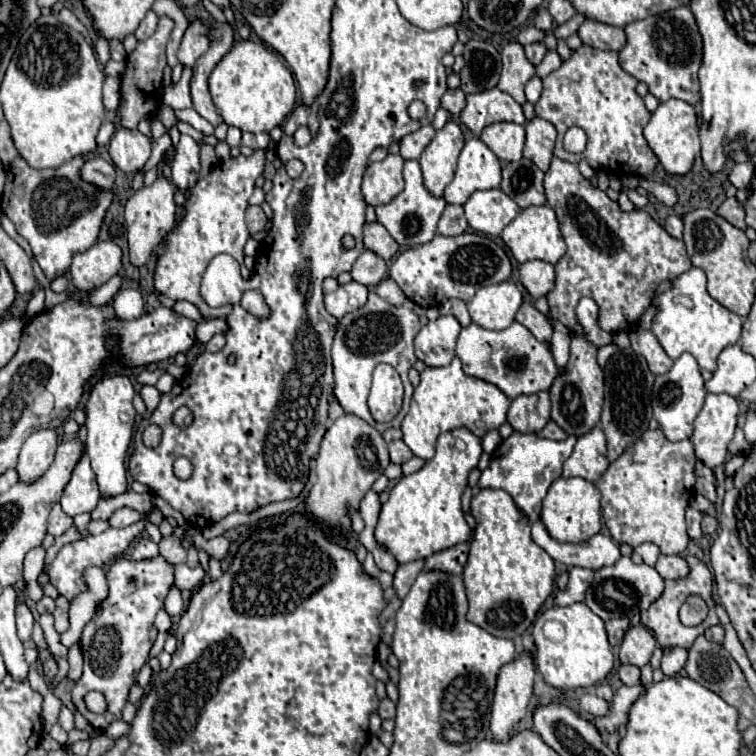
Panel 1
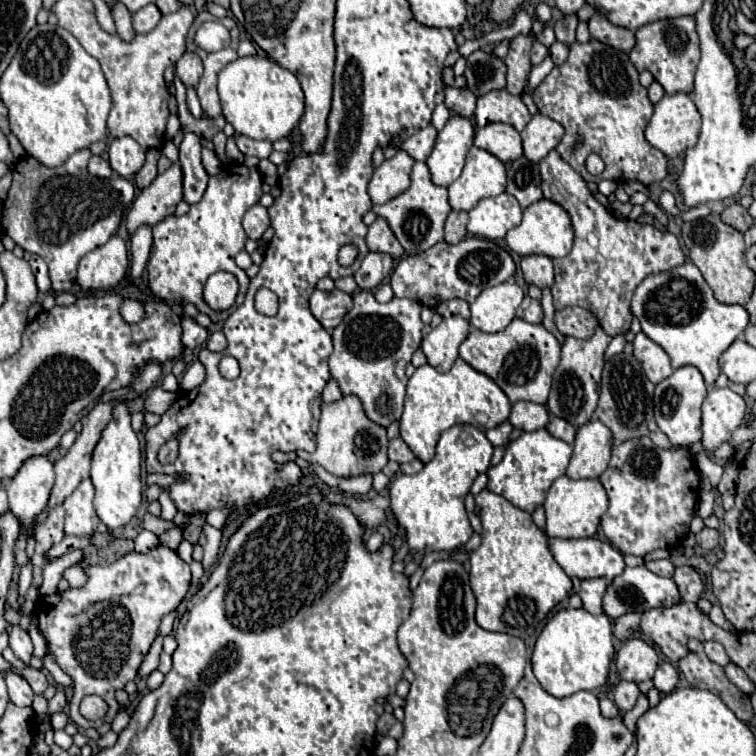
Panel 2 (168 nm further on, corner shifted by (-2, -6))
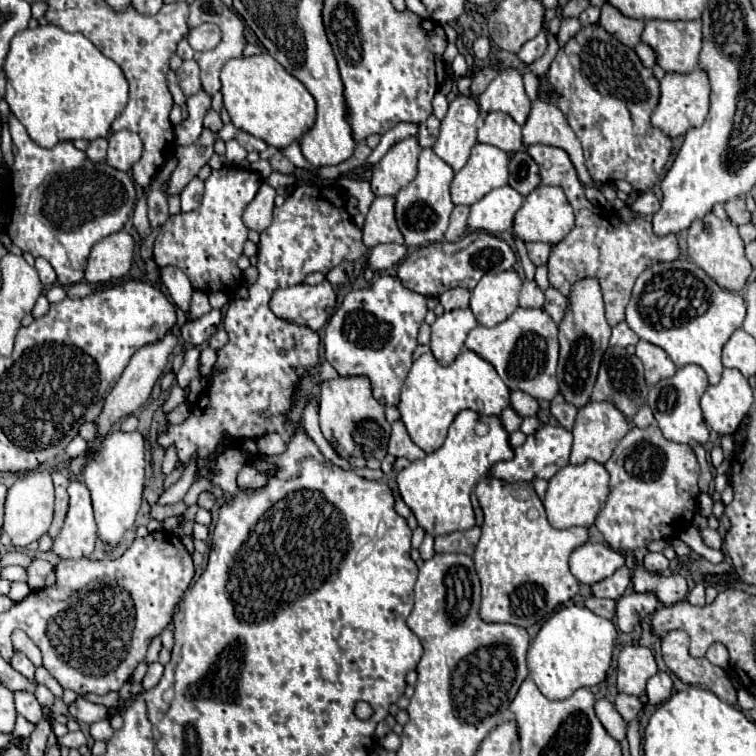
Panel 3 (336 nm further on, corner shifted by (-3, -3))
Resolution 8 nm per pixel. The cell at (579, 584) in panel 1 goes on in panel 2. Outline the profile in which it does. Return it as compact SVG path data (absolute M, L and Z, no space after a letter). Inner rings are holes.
M607 578L581 580L579 596L581 596L581 600L583 600L583 608L585 608L585 610L589 610L591 614L603 614L601 598L603 598L603 592L605 592L607 584L609 584Z

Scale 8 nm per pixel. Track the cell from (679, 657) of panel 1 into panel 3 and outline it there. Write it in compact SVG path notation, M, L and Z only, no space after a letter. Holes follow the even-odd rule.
M658 671L654 677L646 683L646 697L650 705L660 705L672 695L672 679L668 673Z

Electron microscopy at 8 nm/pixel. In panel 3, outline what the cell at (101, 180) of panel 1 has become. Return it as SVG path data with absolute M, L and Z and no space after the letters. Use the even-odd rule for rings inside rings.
M94 139L86 149L88 159L90 161L104 161L106 159L106 147L108 147L106 139Z

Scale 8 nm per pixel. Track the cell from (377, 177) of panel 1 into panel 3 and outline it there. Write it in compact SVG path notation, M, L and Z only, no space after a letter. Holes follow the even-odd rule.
M406 137L390 147L390 151L382 157L382 161L374 167L372 175L372 193L374 195L396 195L412 177L416 177L418 155L422 147L418 145L418 137Z

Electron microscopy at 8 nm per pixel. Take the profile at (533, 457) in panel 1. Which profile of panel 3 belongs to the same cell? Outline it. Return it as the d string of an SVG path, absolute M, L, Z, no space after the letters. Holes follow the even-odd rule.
M546 425L536 435L530 435L524 445L516 447L512 461L500 461L492 467L492 475L504 481L532 481L534 477L550 479L558 469L562 469L570 459L572 433L560 425Z

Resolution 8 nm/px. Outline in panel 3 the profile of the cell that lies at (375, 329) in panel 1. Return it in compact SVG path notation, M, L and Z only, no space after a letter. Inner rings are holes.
M380 275L374 281L366 283L362 289L352 289L338 311L330 317L330 321L324 327L324 355L326 361L332 363L332 367L340 375L364 375L372 381L374 397L382 401L384 405L396 405L400 399L400 389L404 385L404 379L412 367L412 353L418 347L418 329L426 315L426 297L410 291L402 285L402 281L394 275Z

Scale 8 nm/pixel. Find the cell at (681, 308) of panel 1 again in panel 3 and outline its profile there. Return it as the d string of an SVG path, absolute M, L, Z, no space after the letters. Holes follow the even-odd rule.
M686 259L648 267L636 279L630 303L626 305L626 323L640 339L664 349L676 367L690 363L700 365L710 385L720 381L724 371L720 361L722 347L730 335L742 327L744 317L746 305L742 295L724 291L700 267Z

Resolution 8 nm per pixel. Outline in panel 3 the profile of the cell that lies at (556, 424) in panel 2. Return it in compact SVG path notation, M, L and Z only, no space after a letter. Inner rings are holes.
M558 393L558 395L552 399L552 407L550 407L550 411L552 411L552 415L556 417L556 421L558 421L564 429L572 429L578 407L574 407L572 403L568 403L568 401L564 399L564 395Z

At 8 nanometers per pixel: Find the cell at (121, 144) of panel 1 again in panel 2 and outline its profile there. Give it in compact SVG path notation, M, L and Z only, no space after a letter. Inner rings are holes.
M131 136L115 138L109 144L107 154L113 172L123 178L133 178L145 164L145 150Z

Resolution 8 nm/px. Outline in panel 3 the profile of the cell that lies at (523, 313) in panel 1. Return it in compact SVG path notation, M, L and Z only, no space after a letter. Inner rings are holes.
M524 281L520 293L520 307L536 307L544 305L544 291L536 285L536 281Z

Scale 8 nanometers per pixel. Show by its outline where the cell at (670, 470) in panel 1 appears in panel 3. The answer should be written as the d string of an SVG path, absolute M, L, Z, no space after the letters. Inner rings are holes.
M658 425L646 429L632 427L616 445L604 465L610 473L610 495L596 515L594 525L606 543L616 551L634 551L654 539L676 539L688 529L696 515L698 497L698 459L690 445L664 439Z

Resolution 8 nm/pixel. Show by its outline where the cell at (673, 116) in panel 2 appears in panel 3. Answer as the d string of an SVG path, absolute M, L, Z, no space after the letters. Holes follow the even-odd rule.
M696 67L690 73L666 73L660 81L660 103L652 115L652 125L656 125L660 131L664 131L668 137L684 135L690 127L700 127L708 115L708 97L710 97L710 85L708 75L704 69Z

